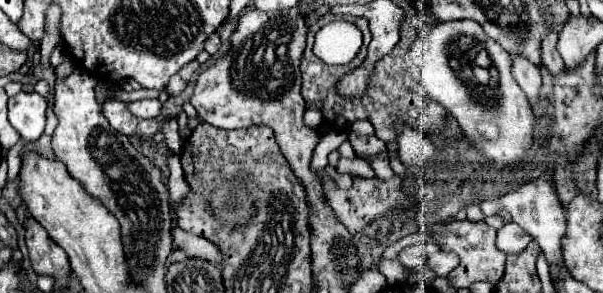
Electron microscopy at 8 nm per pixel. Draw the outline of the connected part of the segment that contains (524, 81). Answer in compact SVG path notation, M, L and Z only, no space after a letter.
M512 56L512 76L526 92L530 104L538 102L540 94L540 70L526 56Z

